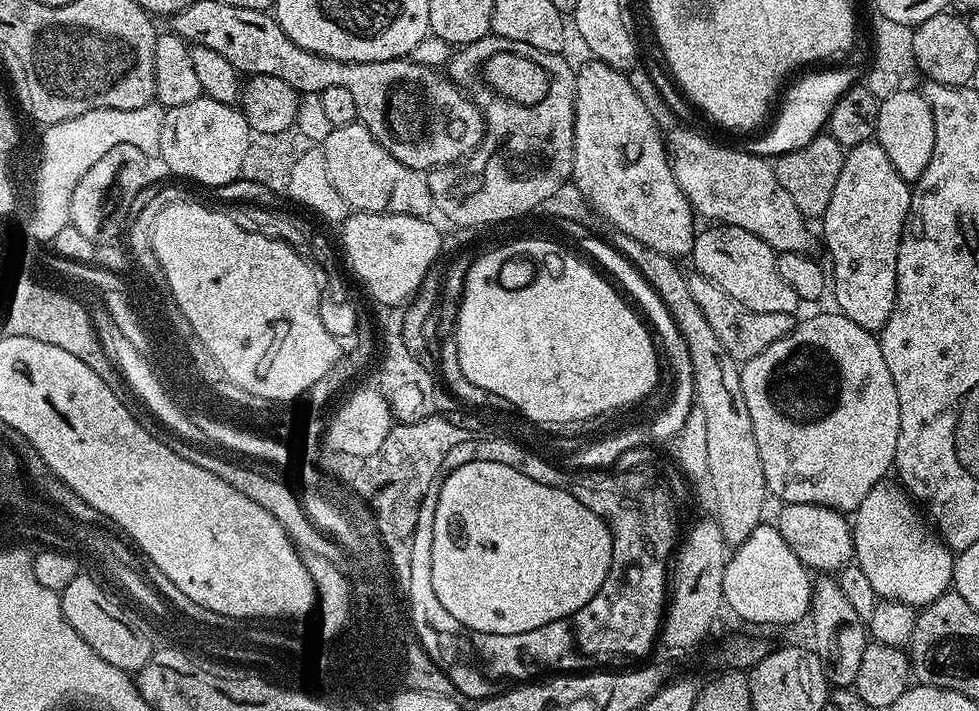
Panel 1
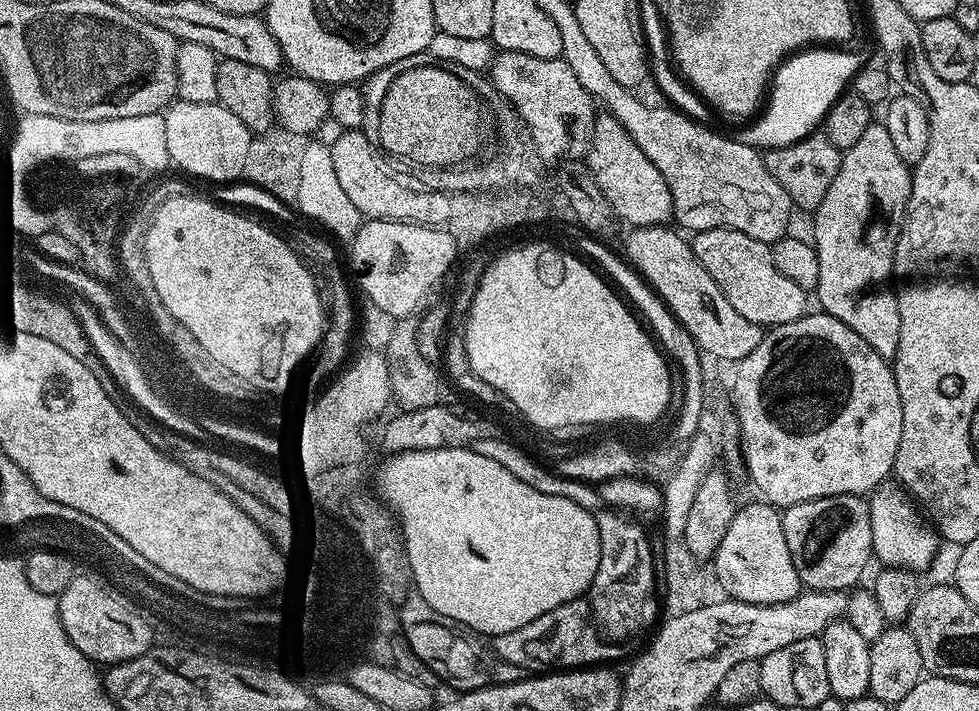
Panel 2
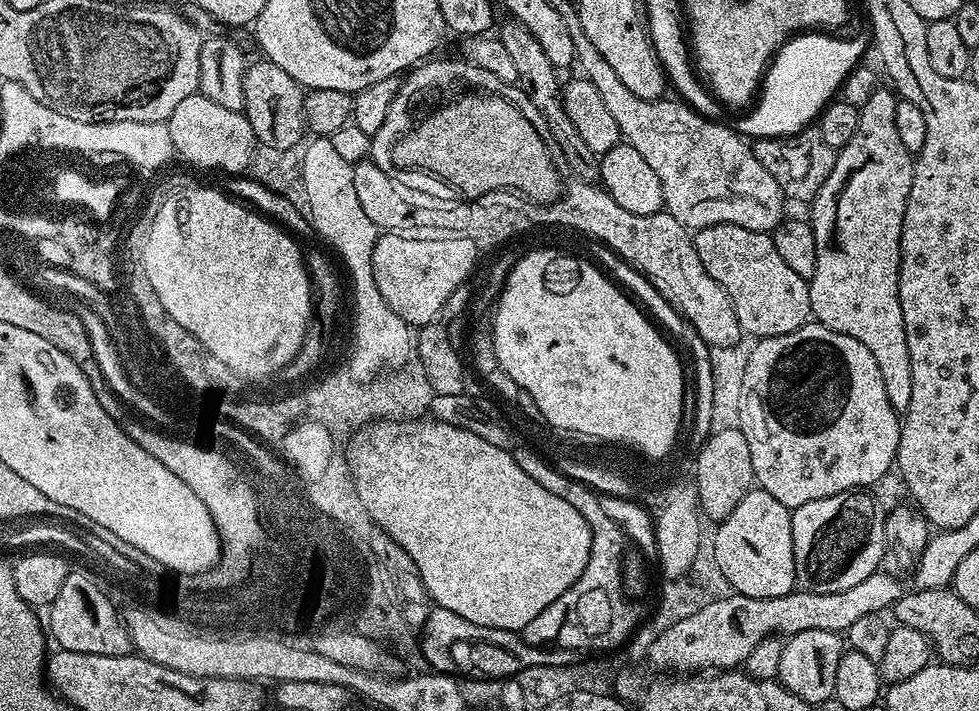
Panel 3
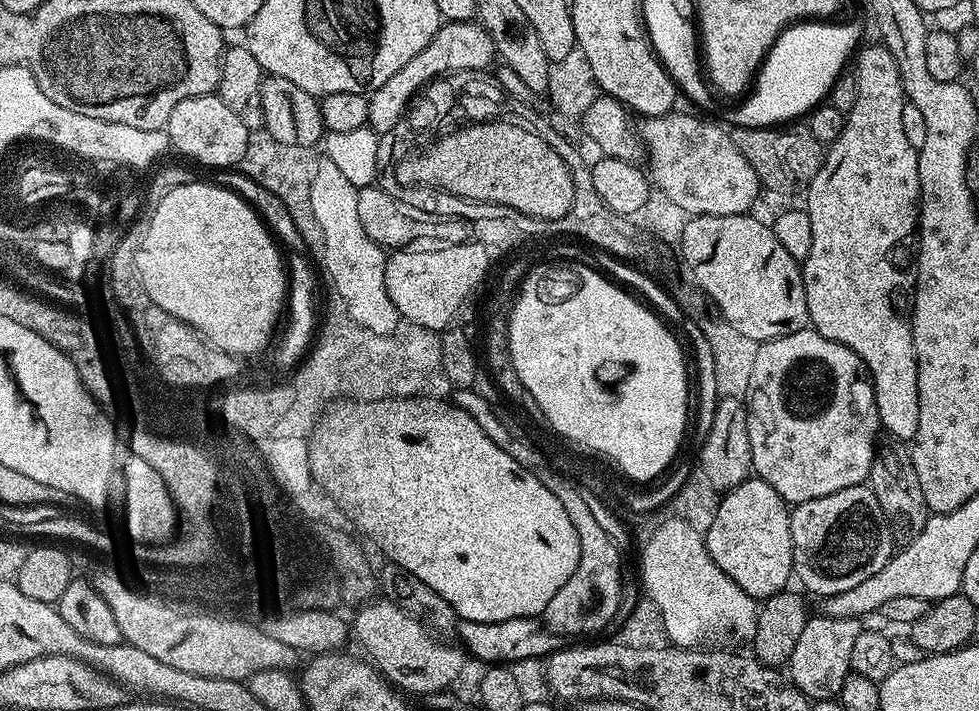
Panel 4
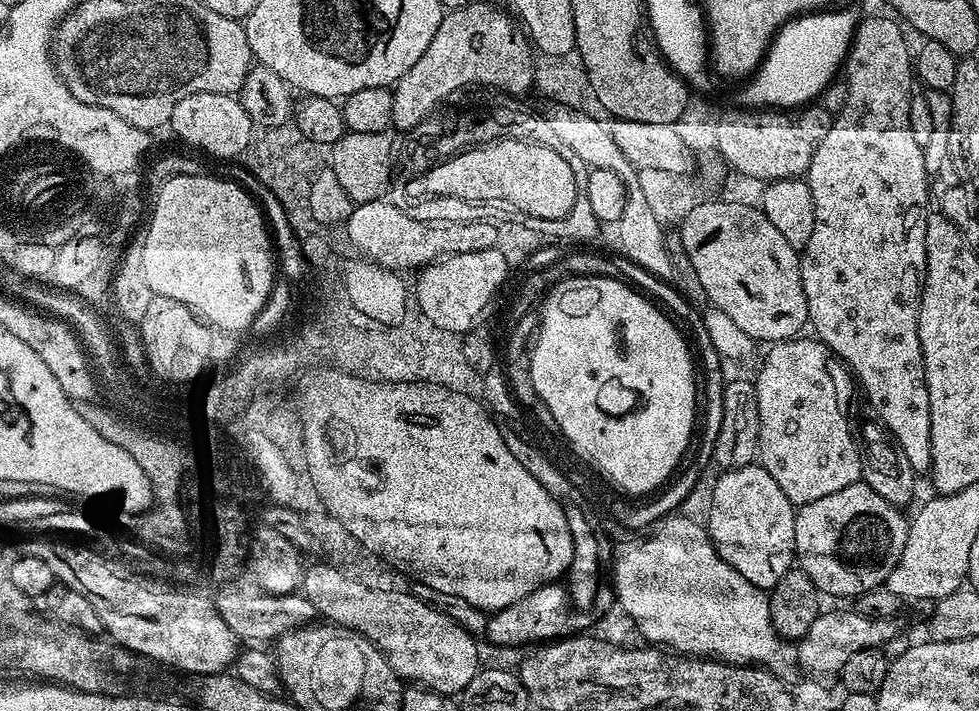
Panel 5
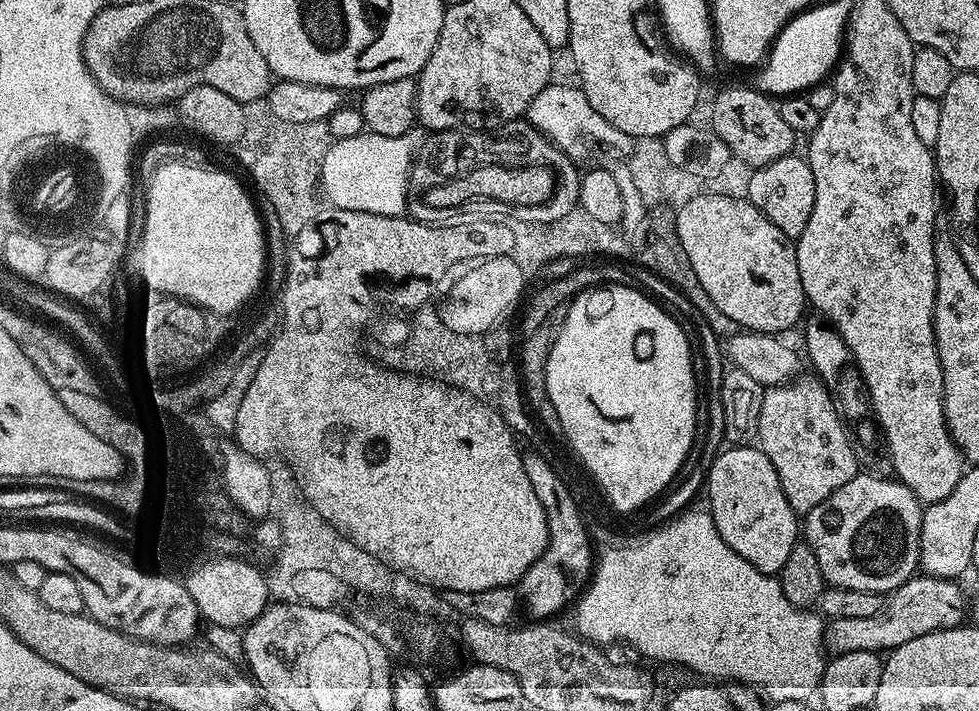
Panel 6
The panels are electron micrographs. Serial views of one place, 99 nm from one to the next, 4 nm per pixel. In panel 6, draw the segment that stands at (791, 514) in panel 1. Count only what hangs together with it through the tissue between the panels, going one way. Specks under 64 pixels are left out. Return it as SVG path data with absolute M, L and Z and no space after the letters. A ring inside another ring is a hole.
M858 472L803 517L802 536L810 550L814 550L814 558L818 558L818 566L831 587L891 594L917 575L920 568L923 517L921 501L905 484L892 478L886 480L880 474Z

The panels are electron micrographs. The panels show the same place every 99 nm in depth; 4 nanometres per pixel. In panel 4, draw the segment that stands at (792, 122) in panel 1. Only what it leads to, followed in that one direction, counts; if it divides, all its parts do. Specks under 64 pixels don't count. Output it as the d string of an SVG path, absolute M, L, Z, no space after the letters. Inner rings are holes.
M811 20L792 25L781 32L778 39L772 44L768 55L765 56L765 61L755 77L751 96L732 114L735 127L765 128L789 123L793 121L790 120L792 118L800 115L803 117L806 113L809 113L829 95L833 82L836 81L847 65L845 62L849 54L851 53L850 58L862 42L860 40L864 28L858 22L848 22L845 25L828 23L832 22Z

